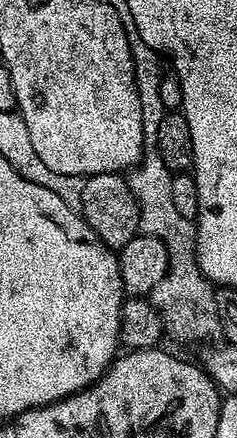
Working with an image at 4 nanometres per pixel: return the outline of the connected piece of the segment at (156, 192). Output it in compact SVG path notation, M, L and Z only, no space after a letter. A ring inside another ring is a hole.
M153 147L146 148L141 154L141 160L127 177L139 207L140 232L161 240L169 256L169 269L148 293L147 300L161 314L163 329L168 336L170 333L177 341L208 342L221 331L219 315L215 311L215 289L197 262L197 227L190 218L188 221L181 214L173 198L173 177L174 174Z

